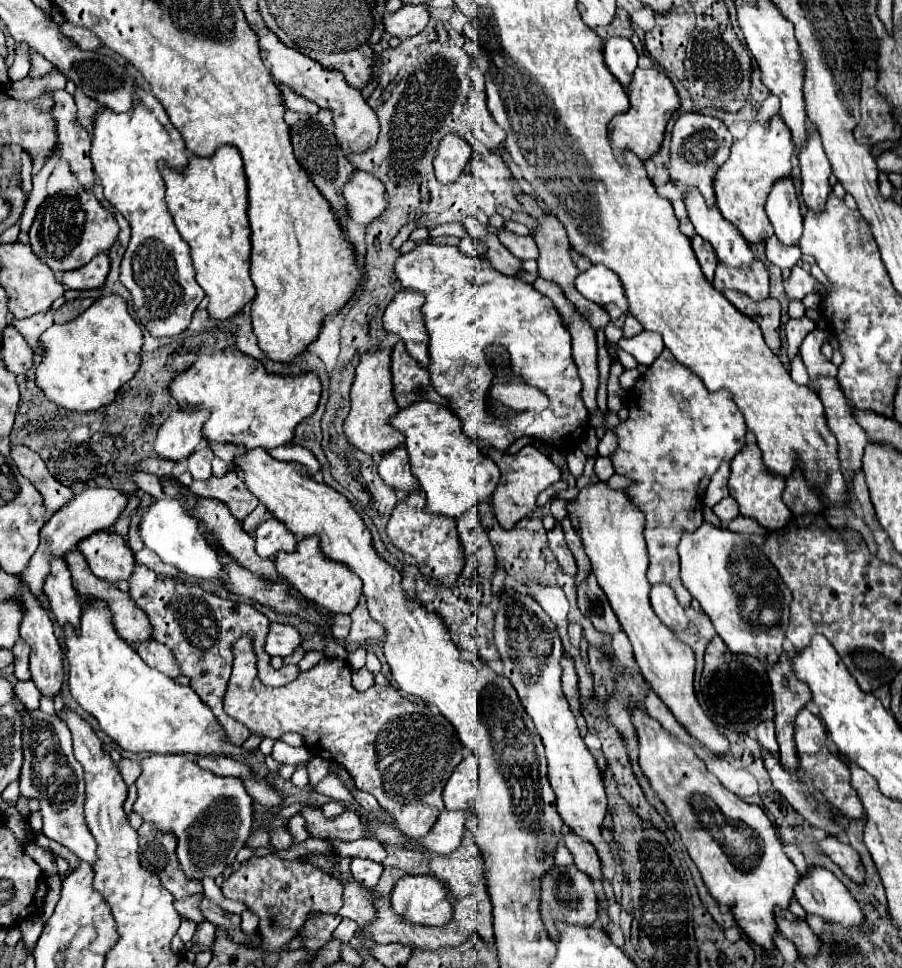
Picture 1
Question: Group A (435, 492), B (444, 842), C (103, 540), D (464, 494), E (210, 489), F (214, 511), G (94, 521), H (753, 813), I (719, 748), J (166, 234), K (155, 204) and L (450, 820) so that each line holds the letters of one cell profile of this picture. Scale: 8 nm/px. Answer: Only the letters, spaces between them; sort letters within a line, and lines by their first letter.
A D
B L
C
E
F
G
H
I
J K

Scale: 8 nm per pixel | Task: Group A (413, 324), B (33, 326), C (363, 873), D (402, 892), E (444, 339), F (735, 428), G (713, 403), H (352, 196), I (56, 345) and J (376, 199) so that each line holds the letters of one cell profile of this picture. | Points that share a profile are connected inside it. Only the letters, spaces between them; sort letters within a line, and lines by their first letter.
A
B
C
D
E
F G
H J
I

